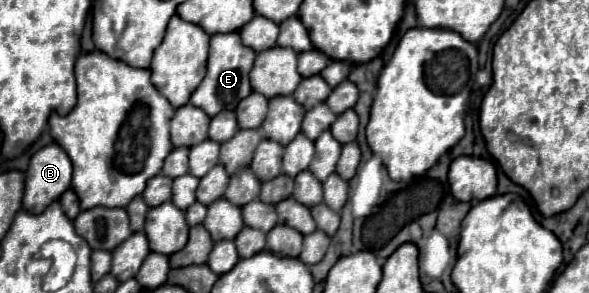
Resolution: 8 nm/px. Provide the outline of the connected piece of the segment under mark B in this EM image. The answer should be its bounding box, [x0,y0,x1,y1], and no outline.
[23,144,71,214]

